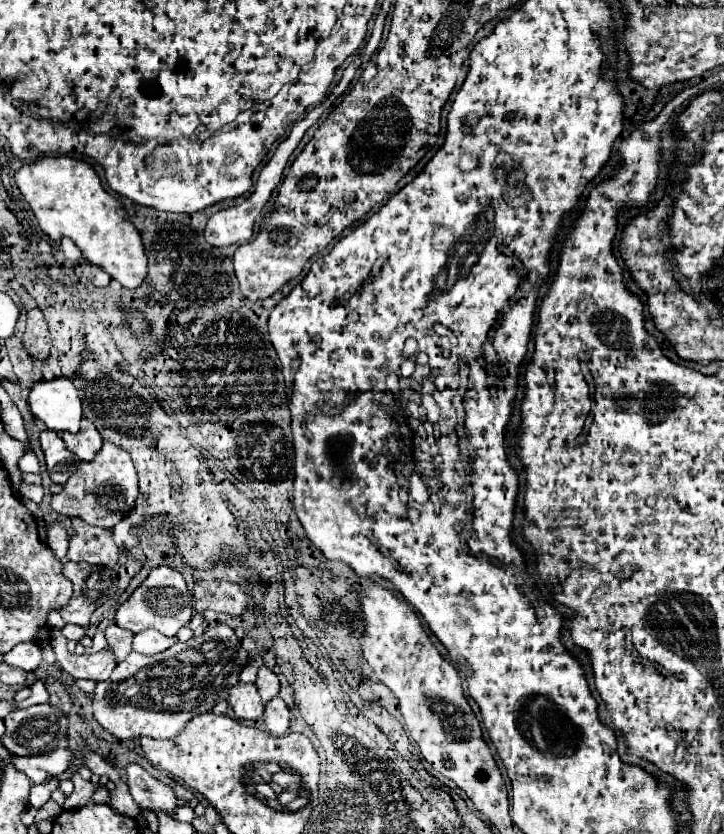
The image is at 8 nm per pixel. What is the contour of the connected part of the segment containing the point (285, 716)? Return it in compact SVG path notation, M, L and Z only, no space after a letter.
M273 698L265 704L263 722L273 736L283 736L289 730L289 720L291 720L289 706L281 698Z

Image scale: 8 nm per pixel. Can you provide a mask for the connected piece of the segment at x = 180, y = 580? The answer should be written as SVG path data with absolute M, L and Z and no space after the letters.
M157 566L141 582L141 586L129 596L129 600L119 606L119 610L115 612L115 624L119 628L131 630L133 634L147 628L155 628L163 636L171 638L177 634L179 628L187 626L187 622L191 620L191 614L193 614L193 594L189 592L181 572L169 566Z

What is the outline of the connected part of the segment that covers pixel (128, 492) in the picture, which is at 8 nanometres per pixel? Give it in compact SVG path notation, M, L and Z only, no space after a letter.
M105 442L99 450L99 456L91 464L81 464L73 476L63 486L63 492L51 498L51 508L67 518L81 518L85 524L99 528L113 528L121 522L129 510L135 508L135 500L139 496L137 470L133 466L131 456L119 446Z

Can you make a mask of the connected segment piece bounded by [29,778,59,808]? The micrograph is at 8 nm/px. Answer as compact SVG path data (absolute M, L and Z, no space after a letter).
M53 778L53 780L47 782L47 784L37 784L37 786L33 784L31 790L29 790L29 804L35 806L35 808L41 808L41 806L49 800L51 792L53 792L57 786L59 786L59 780L57 780L57 778Z

